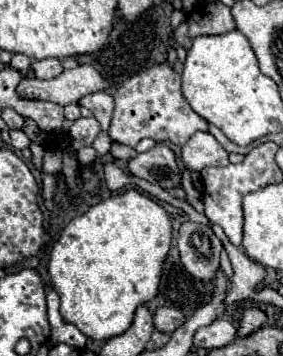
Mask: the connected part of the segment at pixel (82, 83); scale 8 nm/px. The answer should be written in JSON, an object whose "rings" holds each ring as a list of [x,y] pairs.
{"rings":[[[78,65],[74,69],[64,69],[58,77],[42,81],[36,77],[24,77],[16,87],[16,93],[22,99],[38,99],[52,101],[56,105],[76,103],[82,95],[108,89],[110,85],[102,79],[102,75],[90,65]]]}

